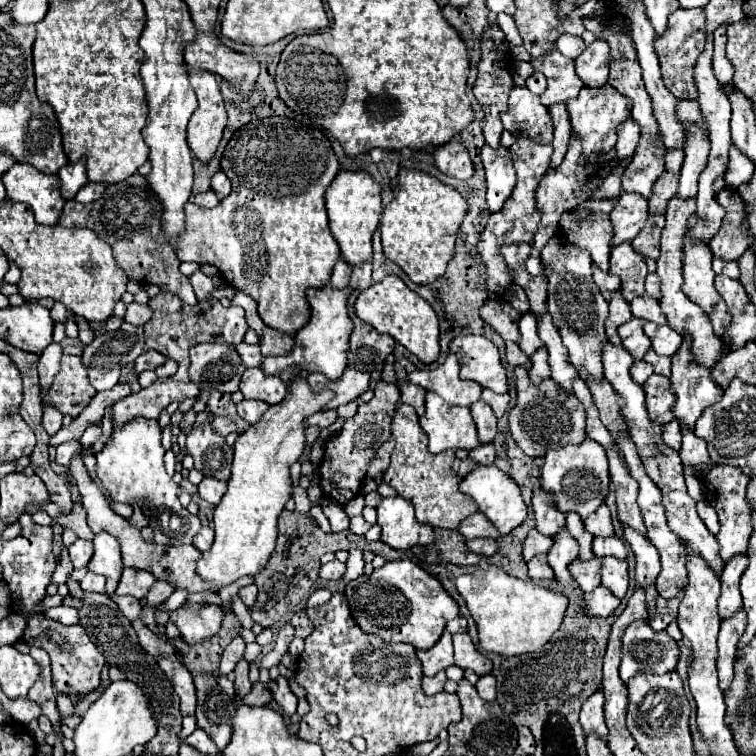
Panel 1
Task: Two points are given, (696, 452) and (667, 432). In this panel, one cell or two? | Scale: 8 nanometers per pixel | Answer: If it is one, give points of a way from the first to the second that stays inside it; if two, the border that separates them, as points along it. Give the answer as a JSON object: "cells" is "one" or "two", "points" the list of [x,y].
{"cells":"two","points":[[679,451],[682,448],[683,437],[681,424]]}

